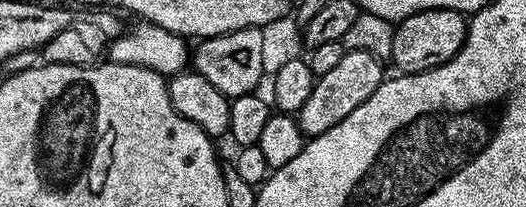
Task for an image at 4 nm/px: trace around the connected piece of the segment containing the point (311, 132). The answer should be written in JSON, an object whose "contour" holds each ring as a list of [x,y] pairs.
{"contour":[[[360,49],[343,51],[340,63],[332,70],[328,70],[328,74],[315,79],[312,95],[296,114],[297,124],[302,129],[302,134],[306,138],[324,134],[332,130],[332,126],[348,118],[348,114],[356,110],[356,106],[368,102],[368,98],[372,98],[374,91],[382,84],[384,79],[382,68],[384,68],[383,61],[378,60],[371,53]]]}

